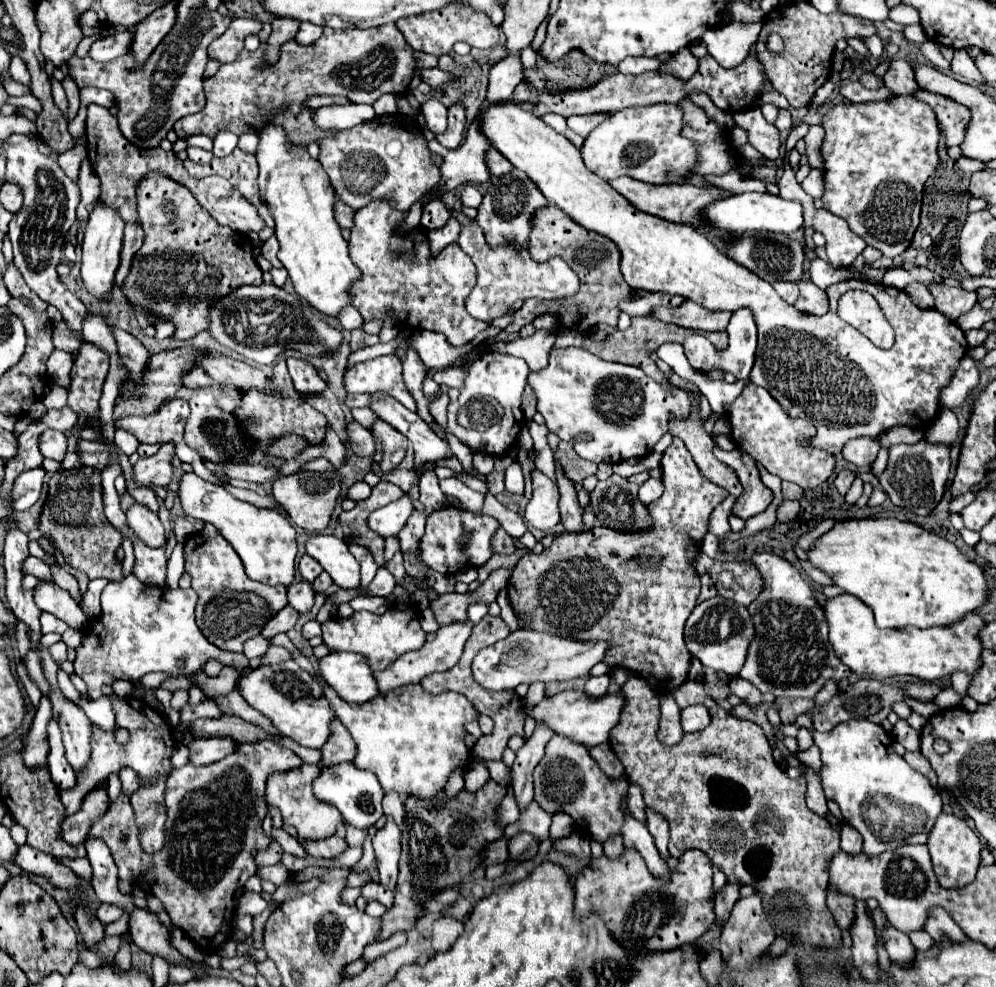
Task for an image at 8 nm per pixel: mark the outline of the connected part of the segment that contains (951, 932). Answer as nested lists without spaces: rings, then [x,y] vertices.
[[[934,908],[928,912],[928,920],[926,920],[926,926],[924,930],[936,940],[940,942],[942,938],[950,938],[952,942],[956,944],[962,944],[964,940],[968,940],[964,936],[964,932],[960,930],[960,926],[946,914],[946,910],[942,908]]]

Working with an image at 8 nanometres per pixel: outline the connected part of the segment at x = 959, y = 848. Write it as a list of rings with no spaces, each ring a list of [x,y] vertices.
[[[940,814],[936,818],[934,828],[928,834],[928,852],[932,858],[932,868],[942,884],[942,888],[964,888],[976,876],[980,864],[980,840],[976,832],[958,816],[954,814]]]

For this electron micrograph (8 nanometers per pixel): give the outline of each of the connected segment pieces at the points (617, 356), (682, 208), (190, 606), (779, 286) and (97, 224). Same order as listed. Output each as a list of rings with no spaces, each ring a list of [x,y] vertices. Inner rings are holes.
[[[644,316],[644,318],[632,318],[632,326],[630,326],[628,330],[624,330],[624,332],[616,330],[616,332],[610,334],[606,340],[594,340],[590,334],[584,334],[584,332],[560,330],[560,334],[558,334],[554,346],[558,346],[558,348],[566,348],[566,346],[582,346],[584,350],[596,354],[596,356],[602,358],[602,360],[638,366],[638,368],[642,368],[648,376],[652,376],[658,384],[662,384],[662,386],[672,386],[672,384],[668,382],[668,378],[664,376],[664,372],[658,370],[658,366],[656,366],[656,362],[650,358],[650,354],[654,354],[654,352],[658,350],[658,346],[664,344],[664,342],[676,342],[682,344],[693,332],[696,331],[672,326],[672,324],[662,324],[660,320],[654,320],[654,318],[650,318],[650,316]]]
[[[620,176],[618,180],[610,180],[608,182],[616,192],[620,192],[634,208],[658,216],[662,220],[670,220],[670,222],[684,222],[690,224],[690,220],[694,220],[694,216],[698,216],[698,208],[704,208],[706,204],[710,204],[710,200],[722,198],[722,196],[730,196],[726,190],[704,190],[692,184],[664,184],[664,186],[650,186],[650,184],[642,184],[630,176]]]
[[[126,576],[120,582],[110,582],[102,590],[102,620],[96,618],[84,628],[82,644],[76,648],[76,660],[74,660],[74,672],[86,682],[88,696],[92,700],[102,696],[102,686],[112,686],[116,680],[130,680],[136,684],[144,674],[148,672],[168,672],[170,676],[180,674],[192,674],[196,670],[202,670],[202,664],[208,658],[222,660],[224,666],[236,666],[242,674],[248,670],[248,658],[242,652],[228,652],[214,644],[210,644],[204,634],[198,630],[194,620],[194,606],[196,606],[196,592],[192,588],[188,590],[166,590],[156,586],[142,584],[136,576]],[[178,660],[186,660],[184,668],[178,668]]]
[[[774,282],[774,290],[778,290],[778,296],[788,304],[794,304],[798,298],[798,286],[794,282]]]
[[[96,204],[94,210],[90,212],[90,220],[84,232],[84,244],[82,244],[82,280],[86,284],[86,288],[98,296],[108,300],[108,292],[112,288],[114,282],[114,272],[118,268],[120,262],[120,250],[122,250],[122,232],[124,232],[126,222],[120,218],[118,210],[108,206],[108,204]]]

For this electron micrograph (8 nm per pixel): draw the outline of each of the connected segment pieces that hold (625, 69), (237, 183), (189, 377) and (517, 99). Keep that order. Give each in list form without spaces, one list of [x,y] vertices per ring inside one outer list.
[[[628,56],[624,58],[620,64],[618,64],[618,70],[622,74],[630,74],[630,76],[636,76],[636,74],[642,74],[646,70],[654,70],[658,68],[660,60],[658,58],[646,58],[646,56]]]
[[[236,148],[226,158],[212,158],[210,164],[196,164],[184,160],[184,166],[192,178],[204,178],[206,174],[218,174],[226,178],[252,206],[260,208],[262,200],[258,198],[258,162],[256,156]]]
[[[192,368],[186,376],[184,376],[184,386],[186,388],[206,388],[206,386],[210,386],[212,384],[212,378],[206,374],[206,372],[202,372],[202,368]]]
[[[520,82],[518,86],[516,86],[516,90],[514,90],[514,104],[526,104],[528,100],[530,100],[530,96],[532,96],[532,90],[530,90],[530,86],[528,86],[528,82]]]

